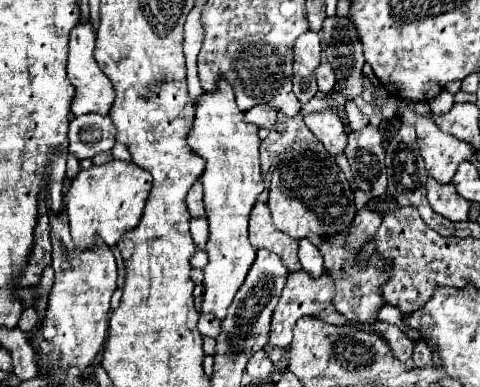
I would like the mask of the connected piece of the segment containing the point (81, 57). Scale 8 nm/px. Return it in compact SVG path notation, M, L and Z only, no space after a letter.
M80 19L78 25L70 31L70 55L68 55L68 79L76 87L76 97L72 101L72 113L74 115L84 115L84 113L98 113L98 115L108 115L110 105L114 101L114 87L110 79L102 73L94 59L94 25L92 21Z

